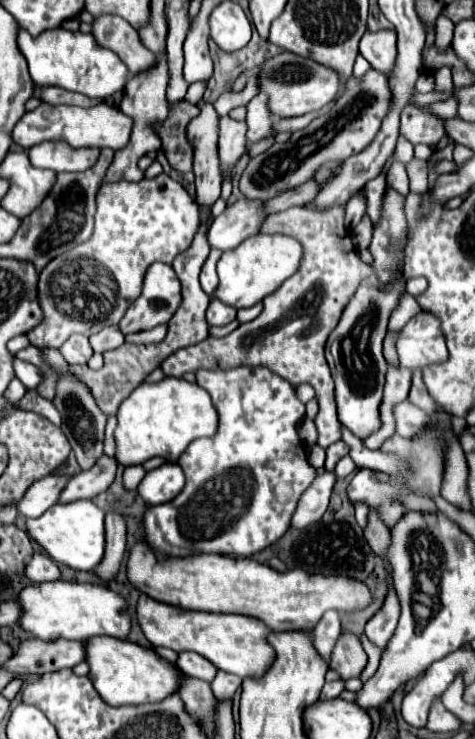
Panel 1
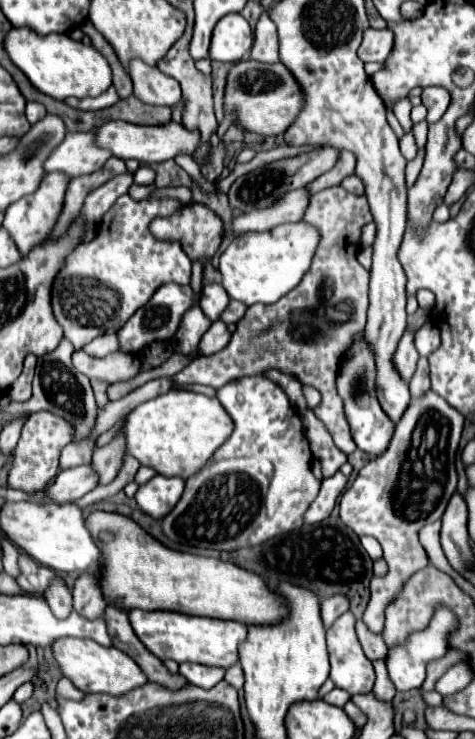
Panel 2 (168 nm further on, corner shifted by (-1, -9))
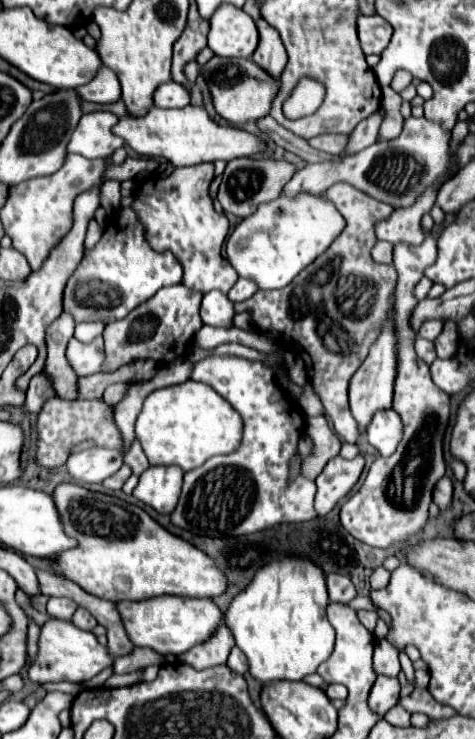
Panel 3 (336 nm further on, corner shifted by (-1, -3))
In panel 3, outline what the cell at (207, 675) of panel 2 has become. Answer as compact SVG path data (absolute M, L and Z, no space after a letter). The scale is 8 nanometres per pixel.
M219 628L219 632L215 632L215 636L211 636L207 644L199 644L197 648L183 652L179 656L179 662L191 664L197 670L225 664L233 646L235 640L231 640L231 632L227 632L227 628Z

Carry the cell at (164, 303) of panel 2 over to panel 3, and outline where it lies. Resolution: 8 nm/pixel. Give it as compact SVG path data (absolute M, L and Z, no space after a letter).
M177 284L159 290L153 298L135 308L119 322L105 326L105 362L103 372L115 372L117 368L135 360L155 360L161 364L187 356L195 332L203 326L199 318L199 292L191 292L187 286Z

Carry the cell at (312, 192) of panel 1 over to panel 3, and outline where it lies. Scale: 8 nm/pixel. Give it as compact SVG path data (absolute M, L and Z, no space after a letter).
M379 108L379 112L375 112L375 116L367 118L367 120L361 120L355 128L355 132L351 132L349 136L349 144L345 148L345 154L355 154L363 148L367 148L369 144L373 144L377 140L377 132L379 132L379 126L383 122L383 108Z

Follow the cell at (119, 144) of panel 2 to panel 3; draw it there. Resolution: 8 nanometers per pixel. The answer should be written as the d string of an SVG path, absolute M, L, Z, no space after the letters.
M185 106L179 110L163 110L151 108L143 118L123 116L119 124L113 128L117 136L125 140L137 154L149 158L165 158L173 166L195 166L201 162L215 162L215 160L235 160L245 156L263 154L267 150L267 142L247 130L235 128L231 124L217 124L213 122L205 108L199 106Z

